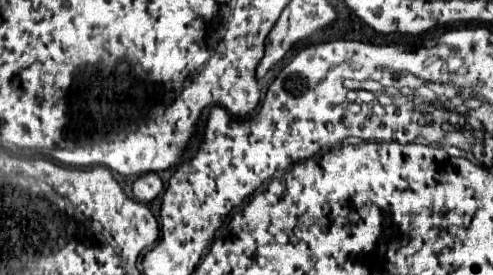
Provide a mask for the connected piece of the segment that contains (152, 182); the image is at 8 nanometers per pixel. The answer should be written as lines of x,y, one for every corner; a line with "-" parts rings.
150,172
150,174
142,174
134,180
132,184
132,192
134,198
140,202
150,202
154,200
160,192
162,192
162,180
158,178
158,174

